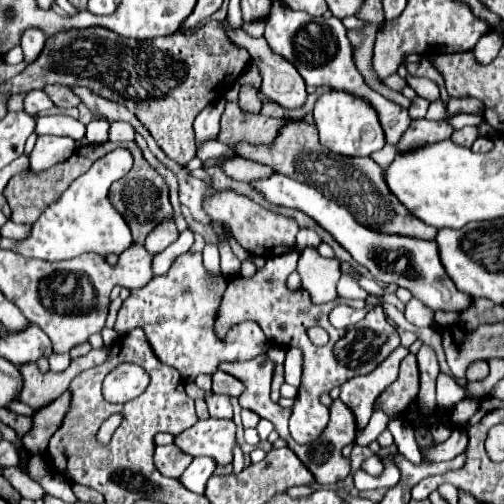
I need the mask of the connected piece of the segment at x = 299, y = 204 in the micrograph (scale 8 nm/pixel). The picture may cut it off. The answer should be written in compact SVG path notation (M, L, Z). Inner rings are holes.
M273 173L267 179L251 181L251 187L255 187L255 191L259 191L263 195L263 199L269 201L271 205L303 211L317 225L321 225L327 233L331 233L333 239L345 251L349 251L351 257L359 265L363 265L377 281L383 281L383 283L395 281L399 287L409 289L413 293L413 297L417 297L429 309L433 309L433 311L437 311L437 309L443 309L443 311L465 311L465 307L471 305L471 297L461 293L461 291L457 291L455 283L447 277L447 273L445 273L445 269L441 265L435 241L371 231L369 227L357 223L357 219L353 219L353 215L349 215L347 207L341 207L341 205L333 203L331 199L321 195L315 187L299 183L299 181L295 181L291 177L285 177L281 173Z

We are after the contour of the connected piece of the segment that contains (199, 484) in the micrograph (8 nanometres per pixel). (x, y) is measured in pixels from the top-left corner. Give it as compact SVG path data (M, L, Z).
M195 457L193 463L183 471L183 475L179 477L181 485L187 487L193 493L203 495L205 493L205 485L207 479L213 475L215 471L215 461L207 459L207 457Z

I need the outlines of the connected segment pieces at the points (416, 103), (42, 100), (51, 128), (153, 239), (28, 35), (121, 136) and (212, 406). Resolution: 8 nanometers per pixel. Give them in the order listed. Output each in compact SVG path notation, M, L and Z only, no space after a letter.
M415 97L413 103L411 103L411 107L409 107L409 115L411 115L411 119L421 119L421 117L425 117L427 107L429 107L429 101L427 101L427 99Z
M39 89L29 91L29 93L25 95L25 99L23 99L23 111L29 113L29 115L37 115L37 113L41 113L41 111L45 111L45 109L51 109L51 107L53 107L53 103L51 103L49 97L47 97L43 91L39 91Z
M47 115L37 117L37 135L65 135L75 141L85 137L85 125L67 115Z
M165 221L165 223L159 223L157 229L153 229L149 235L147 235L147 241L145 241L145 247L149 253L161 253L165 247L169 247L175 239L179 237L179 231L175 227L173 221Z
M29 27L21 33L21 49L25 53L25 63L31 63L33 59L39 57L41 49L45 45L45 35L43 31L37 31L35 27Z
M111 123L109 139L111 141L121 141L121 143L135 141L135 129L129 123Z
M209 395L207 397L207 407L211 417L215 419L233 419L233 409L231 409L231 397L229 395Z

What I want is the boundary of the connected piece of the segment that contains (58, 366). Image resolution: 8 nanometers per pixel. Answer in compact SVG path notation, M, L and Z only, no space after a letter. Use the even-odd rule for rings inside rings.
M51 353L49 363L51 363L51 369L53 369L53 371L65 371L65 369L69 367L69 363L71 363L71 357L69 357L67 353L65 353L65 355L61 355L61 353Z

